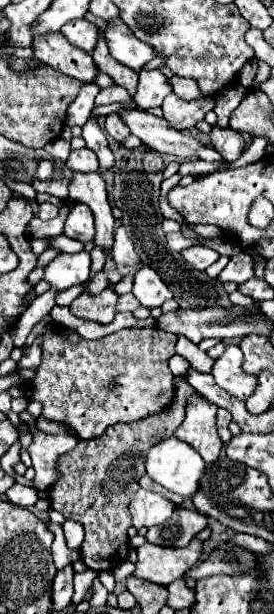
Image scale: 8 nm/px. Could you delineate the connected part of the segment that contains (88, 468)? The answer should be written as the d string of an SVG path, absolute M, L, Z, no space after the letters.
M176 379L174 399L160 413L148 415L134 423L118 423L110 425L100 437L90 441L78 439L78 445L64 453L58 459L58 479L48 487L50 507L60 511L66 519L80 521L84 525L86 537L80 547L82 561L88 569L106 571L122 565L128 559L128 535L126 531L132 525L132 515L128 511L130 499L140 489L138 479L146 473L144 457L148 449L162 441L164 437L172 437L178 425L184 421L184 405L188 397L198 391L184 379Z

